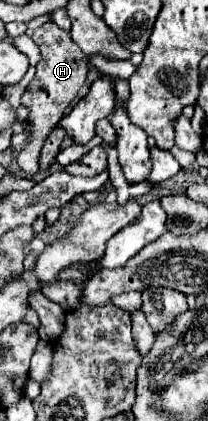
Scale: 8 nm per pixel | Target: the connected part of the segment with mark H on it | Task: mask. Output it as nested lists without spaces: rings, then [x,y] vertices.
[[[46,22],[44,26],[36,28],[32,34],[32,40],[38,44],[42,58],[36,64],[34,80],[26,86],[22,100],[20,100],[22,106],[28,108],[26,122],[30,124],[30,140],[26,142],[26,146],[20,150],[17,157],[20,170],[27,177],[33,177],[38,172],[40,152],[48,134],[54,130],[54,126],[64,116],[64,110],[76,98],[88,74],[88,60],[84,52],[72,42],[70,34],[66,34],[54,22]]]

